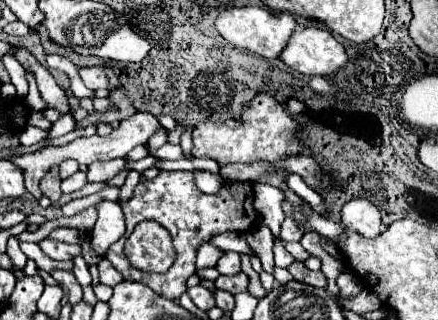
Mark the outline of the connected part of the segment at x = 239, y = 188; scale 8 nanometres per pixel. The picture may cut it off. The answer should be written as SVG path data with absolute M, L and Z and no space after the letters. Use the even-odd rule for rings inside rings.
M161 171L155 179L147 181L147 183L139 183L135 187L135 193L129 201L121 203L121 209L125 213L125 221L127 221L127 233L109 247L107 251L107 261L111 261L111 265L123 275L123 279L127 281L141 281L147 287L151 287L157 295L169 299L169 301L179 301L179 297L187 291L187 279L195 273L195 255L197 249L207 243L213 235L225 233L225 231L247 231L249 227L255 225L257 221L257 213L253 209L253 189L251 183L229 183L223 185L223 189L215 195L207 195L201 193L195 187L193 175L185 173L185 171ZM143 219L151 219L161 223L173 237L175 249L177 249L177 261L175 265L165 271L165 273L143 273L139 269L133 269L123 253L123 245L127 241L127 237L131 235L133 227L143 221Z

